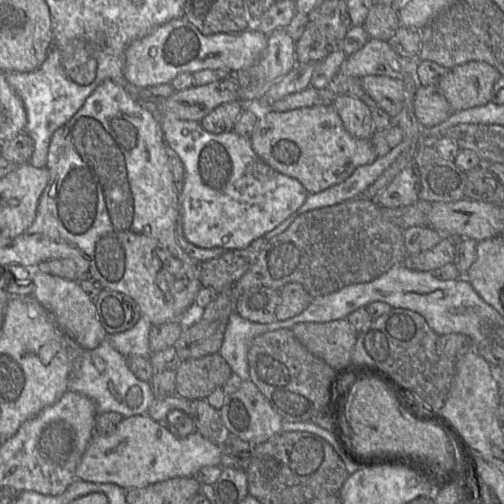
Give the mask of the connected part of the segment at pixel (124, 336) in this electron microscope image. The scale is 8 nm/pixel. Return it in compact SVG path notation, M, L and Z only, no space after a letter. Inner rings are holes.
M144 315L129 330L117 334L108 335L111 345L126 358L140 356L150 359L152 352L149 344L149 334L152 323Z

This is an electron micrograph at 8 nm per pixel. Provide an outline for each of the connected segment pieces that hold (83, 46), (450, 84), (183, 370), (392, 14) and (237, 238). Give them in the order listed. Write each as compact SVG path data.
M75 39L61 50L60 63L65 75L79 85L94 81L99 45L88 39Z
M471 61L448 69L438 88L452 110L461 111L490 102L494 84L501 76L490 64Z
M219 352L184 360L176 369L176 394L189 400L206 399L232 374L230 365Z
M376 3L363 26L370 38L388 41L401 25L398 12L392 5Z
M164 115L159 117L165 143L170 147L181 159L184 166L184 186L180 193L181 218L183 223L183 233L185 238L193 245L201 248L223 248L225 250L244 249L252 241L263 237L267 232L272 231L279 224L290 217L305 202L308 192L304 186L295 178L284 175L260 159L253 151L249 138L242 137L233 130L220 134L214 134L206 131L199 122L187 121L174 118L168 118Z

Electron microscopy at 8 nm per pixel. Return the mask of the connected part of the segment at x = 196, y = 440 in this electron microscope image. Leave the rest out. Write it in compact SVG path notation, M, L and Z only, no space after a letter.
M141 414L123 417L112 434L92 438L76 468L76 478L93 483L112 483L129 490L171 478L194 476L204 467L220 465L221 457L221 445L205 438L200 432L195 431L186 438L177 438L162 423L147 414Z

